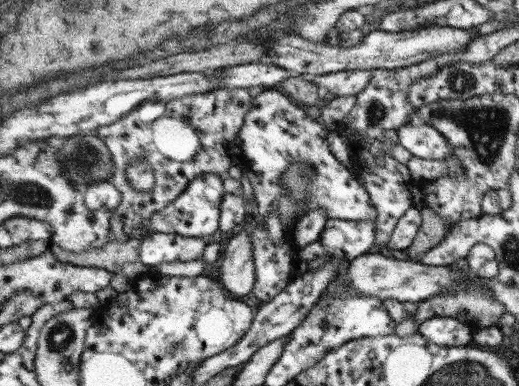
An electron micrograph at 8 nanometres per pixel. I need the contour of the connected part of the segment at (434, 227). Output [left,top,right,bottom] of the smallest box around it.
[407,206,452,260]

